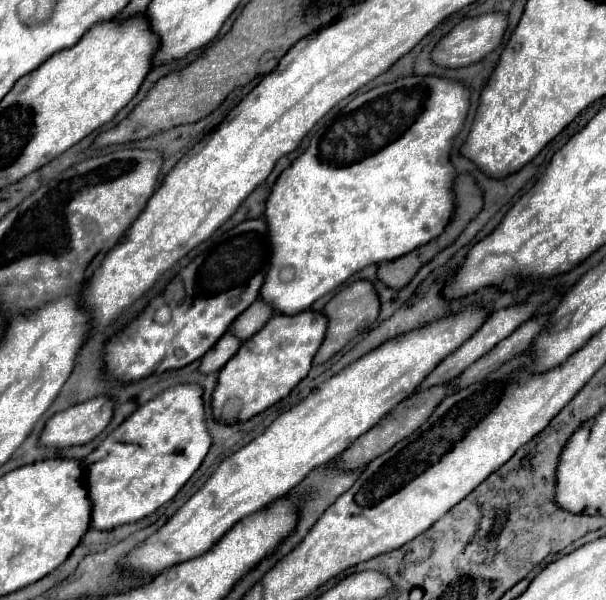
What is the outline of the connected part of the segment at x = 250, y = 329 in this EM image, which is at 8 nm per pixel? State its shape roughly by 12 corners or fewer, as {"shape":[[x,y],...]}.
{"shape":[[256,300],[230,326],[238,340],[248,340],[272,316],[272,308]]}

